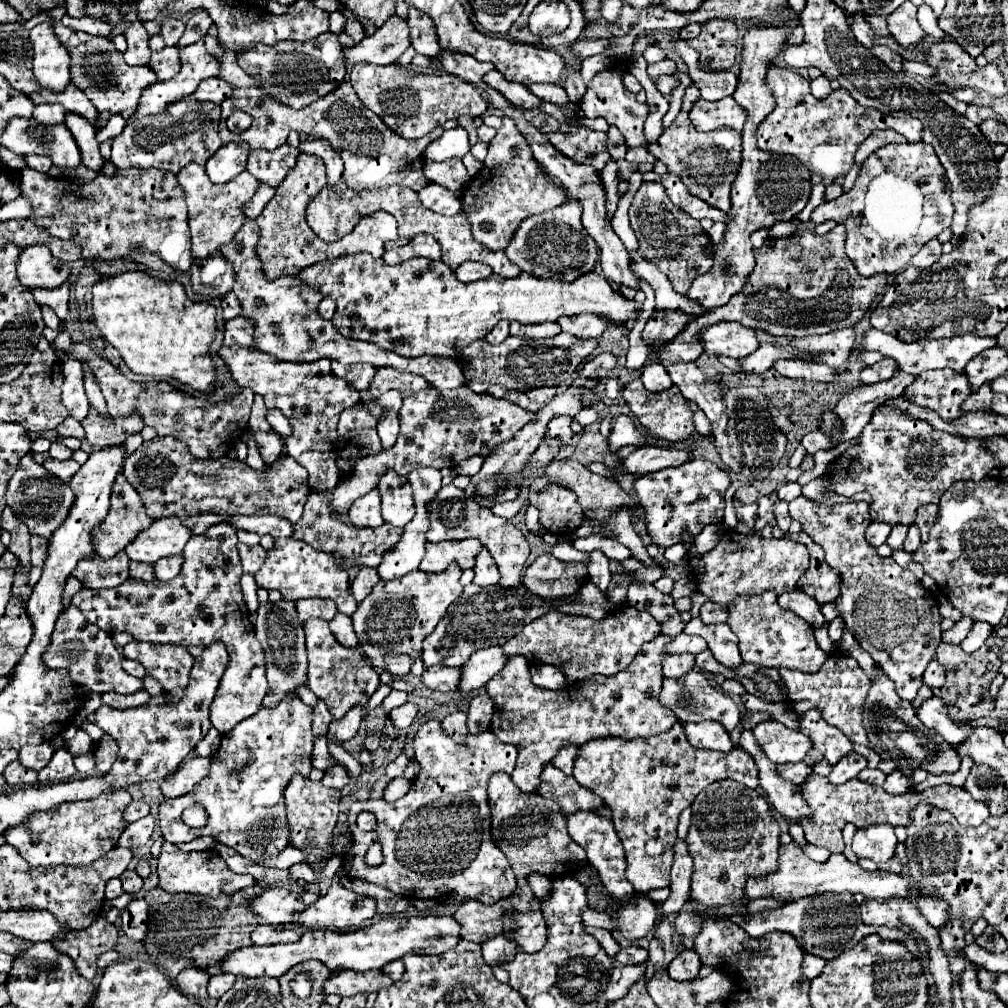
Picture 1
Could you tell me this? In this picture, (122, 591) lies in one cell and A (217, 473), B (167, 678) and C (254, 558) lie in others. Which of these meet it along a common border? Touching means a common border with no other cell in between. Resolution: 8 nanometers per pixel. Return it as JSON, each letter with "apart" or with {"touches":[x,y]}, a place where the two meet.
{"A":{"touches":[208,527]},"B":{"touches":[160,644]},"C":{"touches":[239,557]}}

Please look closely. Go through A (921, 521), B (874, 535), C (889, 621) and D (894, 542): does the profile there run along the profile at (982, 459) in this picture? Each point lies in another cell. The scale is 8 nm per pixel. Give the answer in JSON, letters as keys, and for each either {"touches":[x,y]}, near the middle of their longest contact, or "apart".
{"A":{"touches":[919,506]},"B":{"touches":[883,521]},"C":{"touches":[870,513]},"D":{"touches":[901,523]}}

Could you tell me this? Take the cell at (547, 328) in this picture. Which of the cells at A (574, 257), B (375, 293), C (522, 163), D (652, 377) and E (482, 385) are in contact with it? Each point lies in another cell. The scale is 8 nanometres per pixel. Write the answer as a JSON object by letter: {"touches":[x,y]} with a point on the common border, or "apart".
{"A":"apart","B":{"touches":[532,323]},"C":"apart","D":"apart","E":{"touches":[534,337]}}

